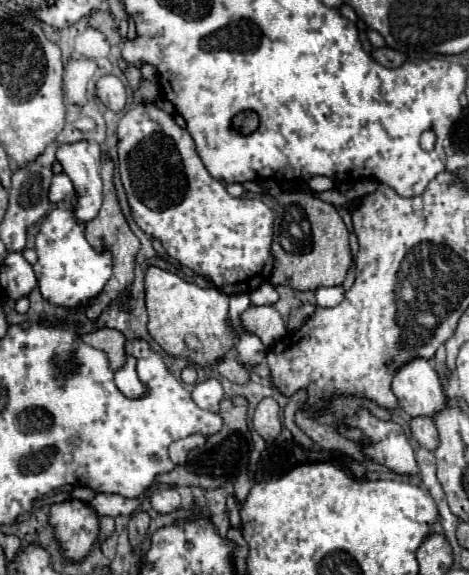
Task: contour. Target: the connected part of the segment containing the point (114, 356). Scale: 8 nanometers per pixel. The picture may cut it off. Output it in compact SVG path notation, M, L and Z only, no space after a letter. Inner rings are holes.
M102 328L96 332L90 332L82 336L82 340L102 352L108 354L110 366L112 370L118 370L126 361L126 354L124 352L124 344L127 340L126 337L117 330L110 328Z

